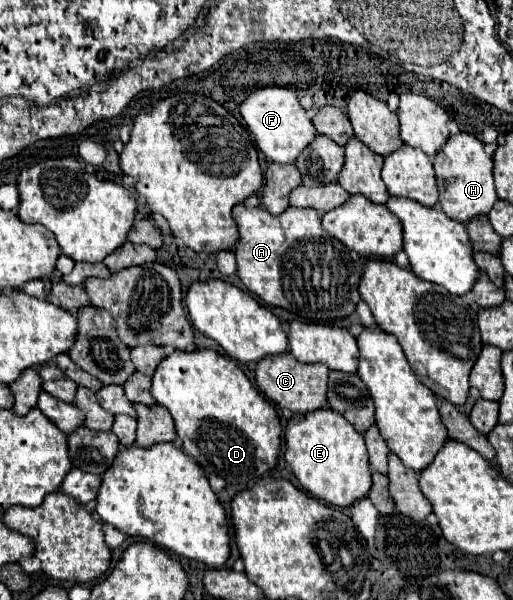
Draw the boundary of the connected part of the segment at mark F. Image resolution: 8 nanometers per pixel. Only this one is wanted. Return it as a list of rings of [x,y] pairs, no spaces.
[[[258,88],[240,106],[240,114],[246,120],[250,132],[256,138],[264,156],[276,164],[294,164],[300,152],[316,138],[316,128],[300,106],[292,88]]]

